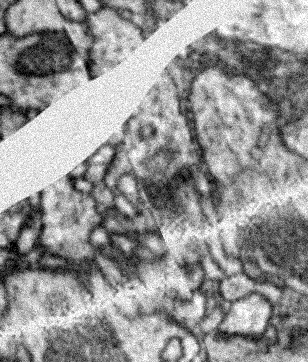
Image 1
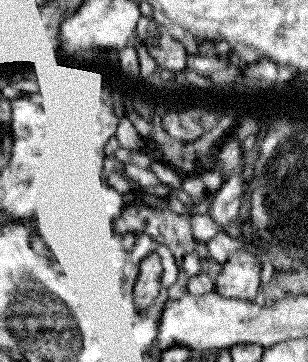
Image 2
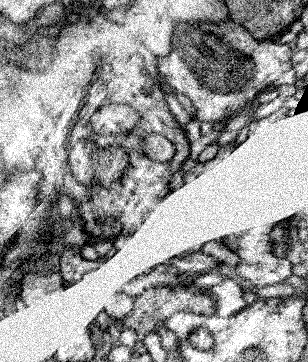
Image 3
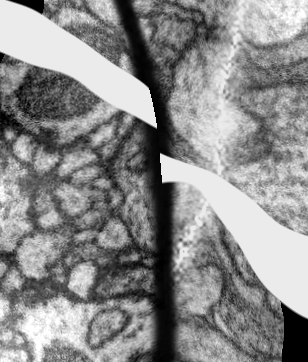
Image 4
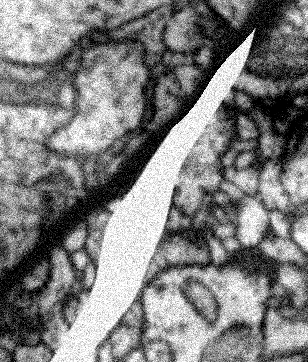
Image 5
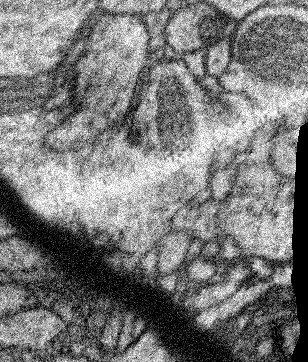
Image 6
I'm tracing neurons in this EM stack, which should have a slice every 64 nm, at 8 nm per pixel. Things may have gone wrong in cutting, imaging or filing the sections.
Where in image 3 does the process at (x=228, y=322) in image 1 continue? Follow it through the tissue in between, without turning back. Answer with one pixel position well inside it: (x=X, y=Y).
(x=42, y=294)

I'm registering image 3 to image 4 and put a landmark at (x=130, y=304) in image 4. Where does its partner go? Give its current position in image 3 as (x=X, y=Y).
(x=184, y=322)

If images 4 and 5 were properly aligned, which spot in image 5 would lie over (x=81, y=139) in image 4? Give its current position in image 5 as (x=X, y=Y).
(x=254, y=99)

